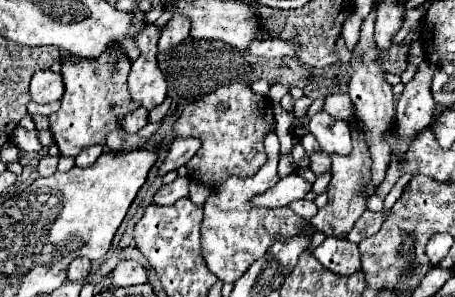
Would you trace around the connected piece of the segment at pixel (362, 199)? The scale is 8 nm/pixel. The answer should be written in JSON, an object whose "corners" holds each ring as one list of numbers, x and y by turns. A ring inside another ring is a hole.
{"corners":[[350,122,350,130,352,130,352,152,348,156,340,156,340,154,332,154,332,180,328,186,328,204,318,210,318,214,310,220,310,224,316,230,326,232,326,236,346,236,354,222,362,216,362,212,366,210,366,196,364,196,364,186,368,186,370,182,370,152,364,140,364,134,358,128,358,122]]}

